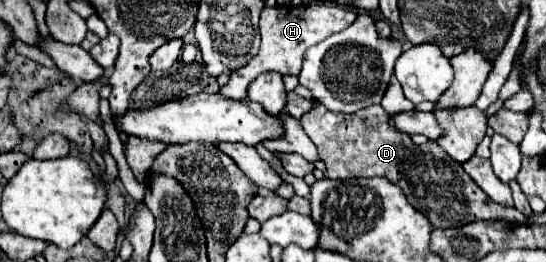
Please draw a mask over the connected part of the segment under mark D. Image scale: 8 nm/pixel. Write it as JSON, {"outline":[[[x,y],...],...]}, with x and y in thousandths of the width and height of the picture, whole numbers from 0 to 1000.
{"outline":[[[575,389],[571,420],[549,450],[557,504],[582,557],[586,611],[597,626],[601,679],[711,679],[733,710],[747,771],[773,809],[795,870],[842,870],[872,840],[927,840],[967,855],[938,786],[919,786],[897,763],[879,710],[850,656],[846,626],[821,603],[821,588],[795,542],[762,557],[751,519],[711,481],[711,435],[700,405],[678,405],[648,435],[623,435]]]}

